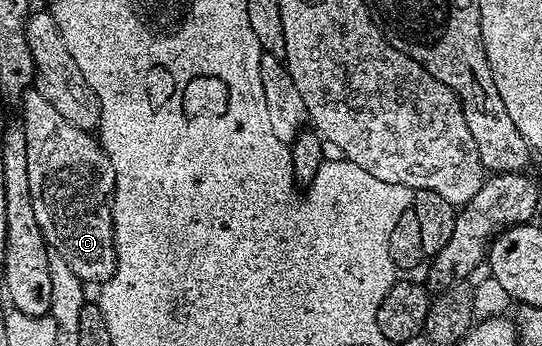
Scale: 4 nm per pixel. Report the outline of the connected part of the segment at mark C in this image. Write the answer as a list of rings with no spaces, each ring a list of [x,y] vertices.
[[[25,91],[20,102],[20,116],[24,119],[24,176],[28,179],[28,196],[32,199],[31,219],[40,227],[49,249],[60,256],[80,280],[89,285],[99,285],[116,272],[110,203],[116,185],[114,166],[110,166],[110,158],[101,148],[99,139],[92,132],[70,126],[70,122],[66,122],[66,118],[62,118],[62,114],[58,114],[40,92]]]

